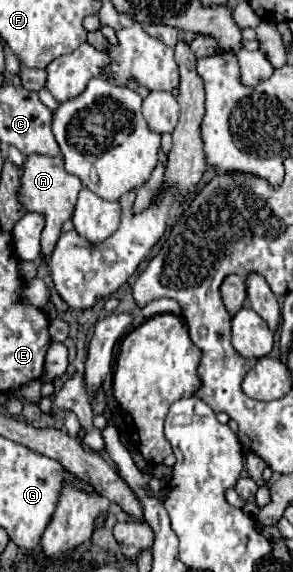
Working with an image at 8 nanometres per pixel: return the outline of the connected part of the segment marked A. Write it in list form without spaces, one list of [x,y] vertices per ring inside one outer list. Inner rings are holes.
[[[28,155],[22,165],[22,179],[20,179],[20,191],[18,201],[22,203],[24,211],[38,213],[44,217],[44,231],[40,241],[40,261],[48,263],[50,255],[54,253],[62,223],[72,217],[74,203],[78,197],[78,191],[82,189],[82,181],[76,175],[70,175],[64,165],[60,165],[62,159],[48,157],[48,155]]]

